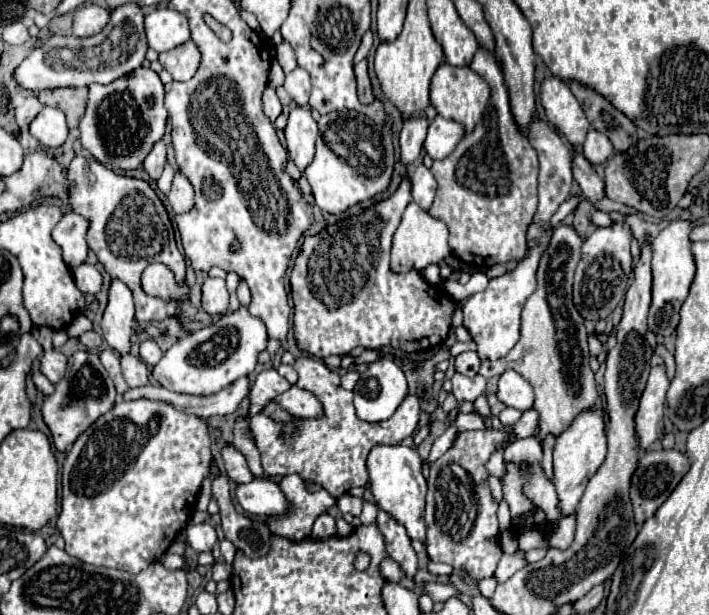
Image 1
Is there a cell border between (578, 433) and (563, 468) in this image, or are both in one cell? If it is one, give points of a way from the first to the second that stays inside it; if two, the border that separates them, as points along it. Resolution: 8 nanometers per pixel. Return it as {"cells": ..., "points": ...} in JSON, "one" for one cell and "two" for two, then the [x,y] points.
{"cells":"one","points":[[575,451]]}

